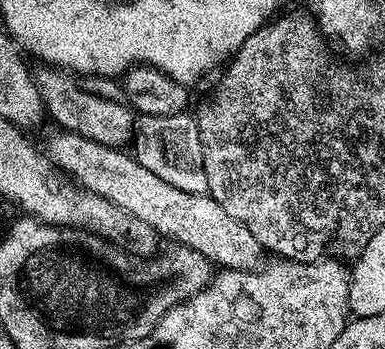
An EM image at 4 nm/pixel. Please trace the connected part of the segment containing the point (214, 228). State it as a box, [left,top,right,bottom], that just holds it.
[47,129,263,271]

